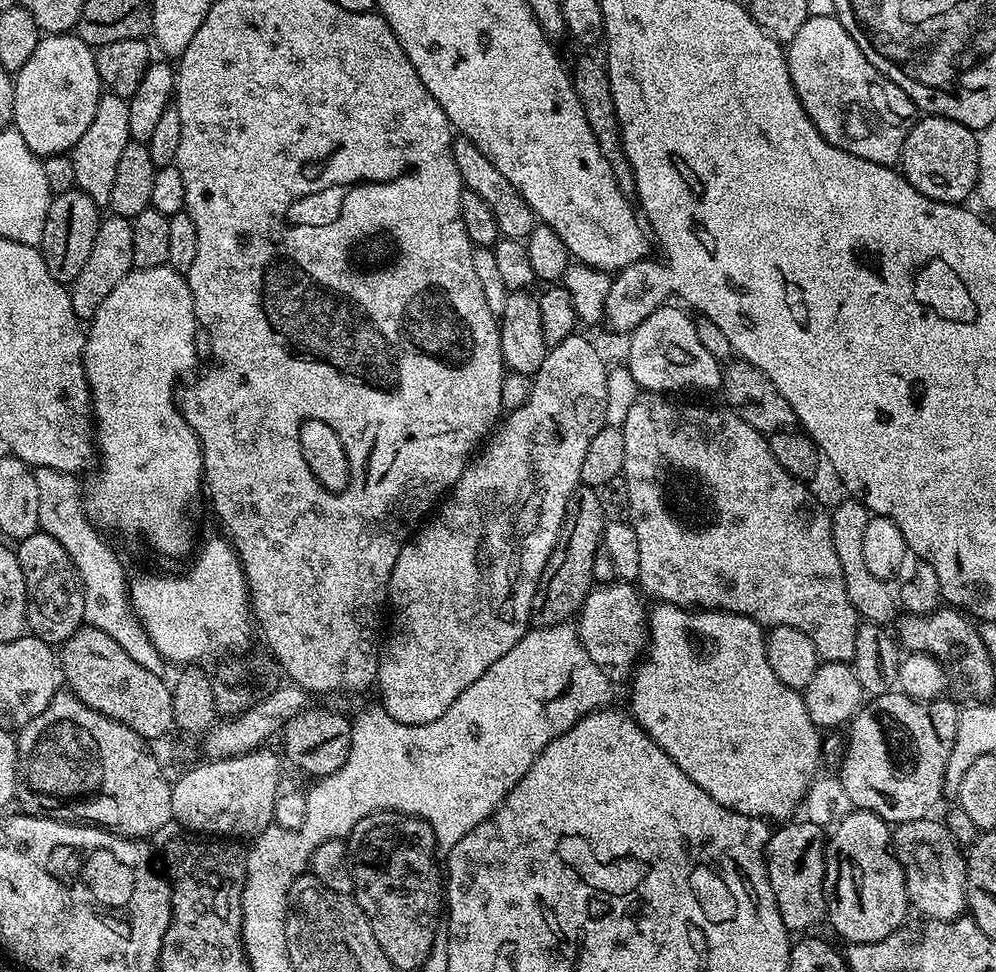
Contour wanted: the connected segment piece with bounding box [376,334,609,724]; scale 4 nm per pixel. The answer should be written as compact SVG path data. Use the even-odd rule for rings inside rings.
M573 334L570 338L566 338L566 342L548 349L546 358L532 381L530 398L526 398L526 402L518 410L507 413L499 421L498 427L491 433L487 443L479 449L478 454L473 455L472 459L468 461L468 465L464 467L464 472L447 497L448 504L441 503L435 509L431 519L404 545L403 550L398 554L398 562L394 562L394 574L390 574L388 583L388 598L391 611L392 608L396 611L396 617L393 618L392 624L400 632L392 632L389 636L387 633L386 639L383 641L380 668L376 672L376 684L378 689L380 688L379 703L388 711L390 718L394 718L398 722L425 724L434 722L434 718L442 718L442 714L446 714L446 710L450 710L450 702L454 702L454 698L458 698L458 694L462 694L462 690L466 690L466 686L474 686L474 682L478 682L478 678L482 678L482 674L486 674L486 670L490 666L494 666L494 662L498 662L498 658L502 658L502 654L514 650L514 646L528 633L532 615L532 599L536 593L536 587L540 585L540 575L543 574L546 562L556 545L556 539L566 514L566 502L570 502L570 494L574 494L574 490L581 487L582 458L586 458L586 450L590 446L590 441L594 439L594 434L598 434L598 430L602 430L606 426L604 423L606 418L606 378L609 365L604 364L599 350L586 337L580 335Z

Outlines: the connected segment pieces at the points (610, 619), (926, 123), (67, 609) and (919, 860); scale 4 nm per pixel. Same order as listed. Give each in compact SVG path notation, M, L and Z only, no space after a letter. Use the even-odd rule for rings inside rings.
M604 582L593 587L578 613L578 631L582 646L586 646L586 654L590 654L594 666L613 682L627 681L633 675L646 648L646 607L639 595L641 593L631 583Z
M925 115L917 119L915 126L904 143L898 164L902 175L926 198L934 198L938 202L963 205L968 195L975 193L978 188L980 171L978 170L978 146L980 145L977 133L973 129L962 126L945 116Z
M42 531L19 541L14 551L18 558L18 566L22 566L22 574L26 578L28 632L42 638L42 642L59 646L84 624L84 587L78 570L70 554L66 554L62 542Z
M932 819L895 825L892 847L904 871L909 905L928 920L958 920L968 902L966 856L961 845L948 833L947 826L939 819Z

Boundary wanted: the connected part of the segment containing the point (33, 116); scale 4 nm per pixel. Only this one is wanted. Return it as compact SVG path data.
M48 34L40 39L38 46L34 46L34 54L22 70L15 73L14 83L14 114L12 124L16 131L22 134L26 146L34 155L41 158L45 156L59 156L71 153L73 146L86 134L90 122L94 119L94 110L102 95L102 85L96 69L96 53L82 42L76 34Z

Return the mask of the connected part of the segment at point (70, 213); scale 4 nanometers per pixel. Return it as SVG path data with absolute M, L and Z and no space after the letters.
M79 188L53 195L50 210L46 214L46 230L42 230L38 247L44 254L46 270L59 284L70 286L78 274L82 274L82 266L86 266L86 258L90 258L94 234L98 234L101 219L101 209Z

